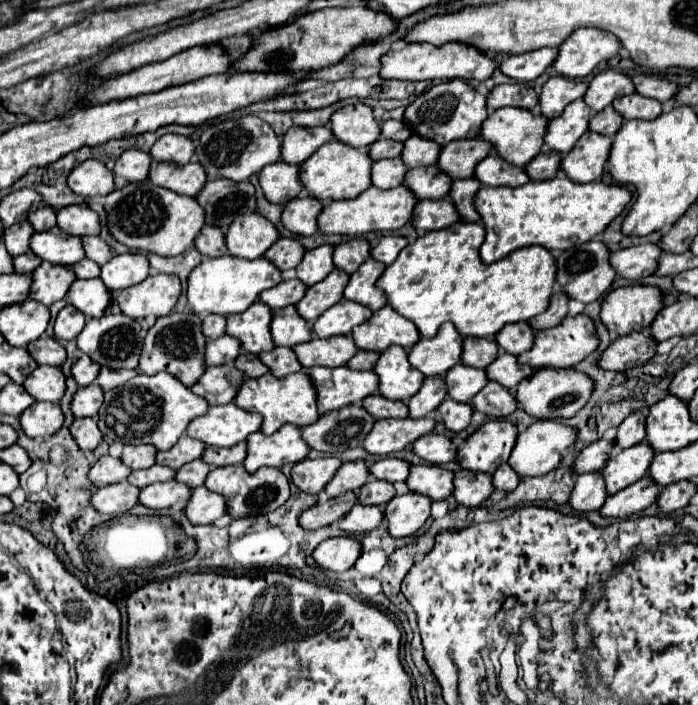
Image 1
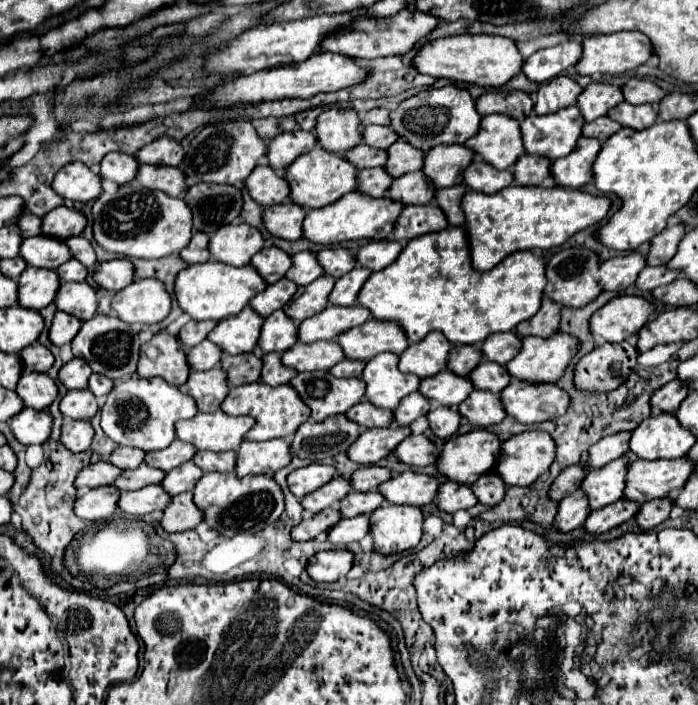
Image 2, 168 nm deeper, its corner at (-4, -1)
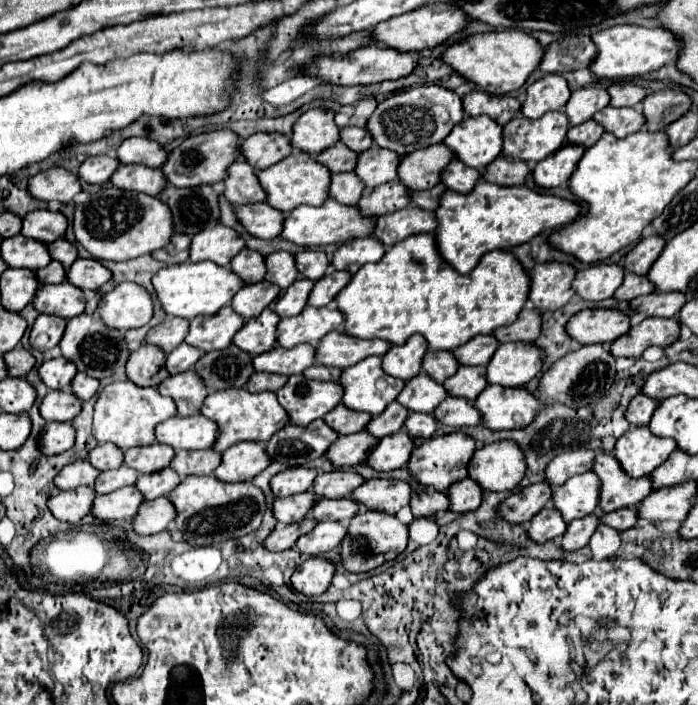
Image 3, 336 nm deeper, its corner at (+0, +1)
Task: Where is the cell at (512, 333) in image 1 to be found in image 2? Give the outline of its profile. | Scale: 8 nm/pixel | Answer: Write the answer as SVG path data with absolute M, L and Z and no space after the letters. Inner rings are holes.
M504 332L504 334L488 336L488 340L484 340L480 352L486 360L504 366L508 360L512 360L512 356L516 356L518 348L520 348L518 336L514 332Z

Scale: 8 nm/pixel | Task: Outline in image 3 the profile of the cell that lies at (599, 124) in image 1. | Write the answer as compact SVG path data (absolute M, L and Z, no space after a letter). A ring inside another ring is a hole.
M586 120L584 124L572 126L568 130L568 142L570 144L584 144L584 146L592 146L600 136L604 134L604 128L596 122L596 120Z

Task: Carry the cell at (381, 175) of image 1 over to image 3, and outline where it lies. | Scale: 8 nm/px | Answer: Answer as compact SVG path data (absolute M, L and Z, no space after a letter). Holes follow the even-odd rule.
M354 172L344 174L332 174L332 186L330 186L330 198L354 206L364 192L364 182Z

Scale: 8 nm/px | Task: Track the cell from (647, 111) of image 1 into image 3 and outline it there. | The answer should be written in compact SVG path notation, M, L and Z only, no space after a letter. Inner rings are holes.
M606 106L604 110L594 114L594 120L604 126L606 132L614 134L616 138L626 138L644 128L646 118L642 108L614 108Z

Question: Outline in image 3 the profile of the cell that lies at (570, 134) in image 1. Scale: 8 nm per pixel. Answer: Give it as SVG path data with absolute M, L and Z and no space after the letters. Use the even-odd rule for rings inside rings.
M548 112L548 114L544 114L544 118L538 118L538 120L528 120L522 114L518 114L516 118L512 118L512 122L508 122L504 126L502 154L512 156L512 158L520 158L524 162L540 162L546 156L560 150L560 146L564 146L568 128L570 128L570 122L564 112Z

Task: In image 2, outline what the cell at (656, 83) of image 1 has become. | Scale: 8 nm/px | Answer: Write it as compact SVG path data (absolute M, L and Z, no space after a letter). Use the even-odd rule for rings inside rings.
M630 78L622 86L624 100L638 106L638 104L658 104L664 98L664 92L650 80L644 78Z

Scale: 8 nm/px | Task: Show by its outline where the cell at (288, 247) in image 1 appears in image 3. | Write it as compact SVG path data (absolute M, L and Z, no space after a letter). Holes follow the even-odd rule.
M244 248L236 258L232 258L232 272L240 274L248 284L262 282L266 276L266 258L260 252Z

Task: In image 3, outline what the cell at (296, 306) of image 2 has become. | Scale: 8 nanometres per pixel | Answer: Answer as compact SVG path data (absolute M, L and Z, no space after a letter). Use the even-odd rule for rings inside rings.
M298 278L292 286L288 286L288 288L282 292L280 300L274 302L274 306L272 306L274 312L276 312L280 318L298 316L298 314L304 310L306 302L308 302L308 296L310 296L310 292L312 292L312 286L314 286L314 282L312 282L310 278Z

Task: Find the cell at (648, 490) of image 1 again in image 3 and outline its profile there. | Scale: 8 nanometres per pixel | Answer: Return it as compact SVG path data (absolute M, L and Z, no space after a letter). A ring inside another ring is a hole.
M588 514L584 518L576 518L568 524L568 530L564 532L562 538L562 548L564 550L580 550L588 544L590 536L594 534L594 530L600 526L600 516L598 514Z

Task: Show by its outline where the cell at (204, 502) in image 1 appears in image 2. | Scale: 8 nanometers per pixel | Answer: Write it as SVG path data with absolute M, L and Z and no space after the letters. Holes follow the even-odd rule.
M182 492L180 496L174 496L164 508L164 514L160 518L160 526L166 532L184 532L190 528L196 528L204 520L204 512L196 508L192 502L192 492Z

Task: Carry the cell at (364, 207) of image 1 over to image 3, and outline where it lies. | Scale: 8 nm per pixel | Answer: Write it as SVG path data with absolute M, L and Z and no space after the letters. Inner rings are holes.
M336 200L324 202L322 206L298 206L296 210L292 210L284 222L284 230L282 230L282 238L288 238L290 242L296 242L298 246L326 246L326 244L336 244L336 242L346 242L352 238L366 238L372 236L376 228L374 218L360 214L358 206L344 206Z

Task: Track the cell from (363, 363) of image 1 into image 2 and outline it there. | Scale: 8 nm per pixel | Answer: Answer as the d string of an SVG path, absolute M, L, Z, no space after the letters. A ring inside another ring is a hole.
M342 360L338 362L330 372L336 376L336 378L342 378L342 376L360 376L362 370L364 370L366 362L356 362L356 360Z

